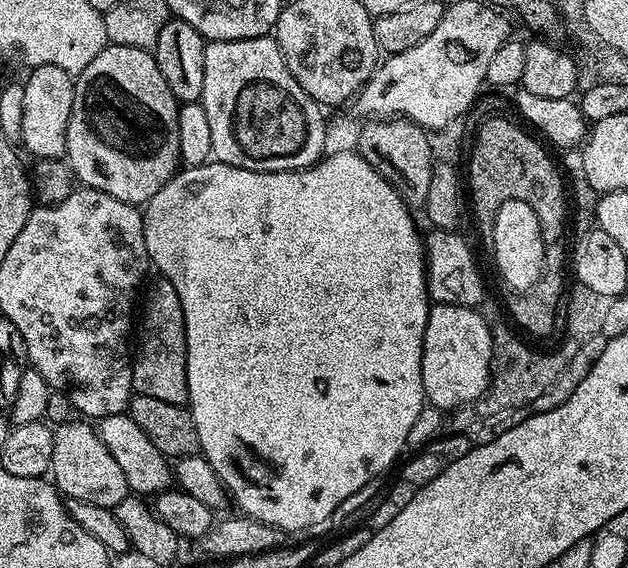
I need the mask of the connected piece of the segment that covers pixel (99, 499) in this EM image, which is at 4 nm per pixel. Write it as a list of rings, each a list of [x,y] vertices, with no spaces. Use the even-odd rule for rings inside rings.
[[[73,419],[64,425],[55,426],[50,475],[53,484],[63,496],[114,509],[122,499],[129,496],[126,477],[122,474],[122,467],[118,467],[114,460],[114,455],[106,451],[106,443],[102,443],[99,432],[87,424],[91,425],[87,420]]]

